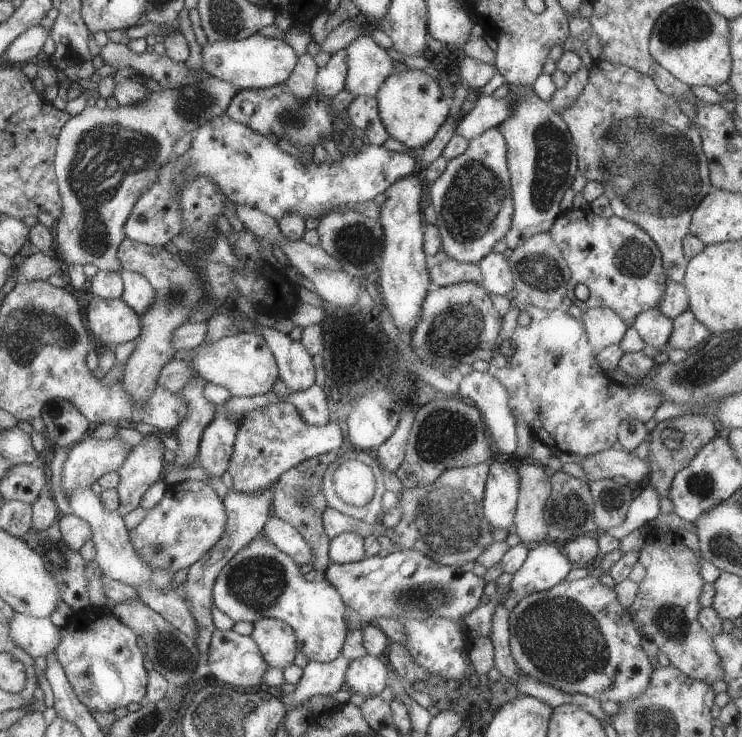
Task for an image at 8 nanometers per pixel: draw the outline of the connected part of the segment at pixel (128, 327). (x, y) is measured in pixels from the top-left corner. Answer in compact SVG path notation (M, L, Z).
M93 296L87 304L85 318L95 345L113 348L116 344L135 340L140 334L140 316L120 299L101 299Z

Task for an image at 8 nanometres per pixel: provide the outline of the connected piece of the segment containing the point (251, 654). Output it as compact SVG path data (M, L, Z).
M214 629L204 667L219 682L231 685L233 689L237 688L239 691L247 691L255 690L262 684L261 678L269 666L263 661L257 644L250 636L243 636L243 634L240 636L231 629L227 631Z

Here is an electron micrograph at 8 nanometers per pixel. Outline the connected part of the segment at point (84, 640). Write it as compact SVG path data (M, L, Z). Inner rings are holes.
M89 606L73 614L60 628L60 640L54 649L69 685L89 711L112 712L130 703L142 704L146 696L147 673L136 635L110 612Z

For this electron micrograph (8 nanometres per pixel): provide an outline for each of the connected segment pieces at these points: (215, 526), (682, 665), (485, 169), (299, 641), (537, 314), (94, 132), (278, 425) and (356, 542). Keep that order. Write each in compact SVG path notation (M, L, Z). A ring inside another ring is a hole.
M185 480L166 485L159 504L147 510L147 515L129 530L131 545L151 569L167 569L171 574L188 568L204 556L221 537L226 517L217 494L206 482Z
M654 529L644 534L638 562L645 570L645 577L638 583L635 600L627 609L637 633L652 640L659 652L669 659L670 665L689 679L707 685L722 680L722 665L716 656L712 636L699 625L697 619L701 608L698 597L703 587L698 558L683 544L677 533Z
M498 126L469 140L467 149L446 163L443 173L427 187L441 248L449 259L477 263L490 254L493 244L505 237L512 224L506 143Z
M257 535L248 544L245 544L217 574L212 585L212 604L235 623L238 621L253 623L261 618L279 620L293 630L297 652L303 654L308 662L332 662L340 656L348 630L343 621L346 607L335 588L326 579L318 577L312 582L307 582L299 569L300 566L287 554L277 549L267 537Z
M512 302L502 317L496 342L497 346L492 349L488 363L488 374L505 390L513 419L523 422L535 435L535 439L557 454L580 454L589 457L612 449L621 420L630 417L645 423L654 416L662 402L660 393L647 385L626 388L602 373L596 360L597 352L589 345L580 318L572 318L559 309L547 311L529 304ZM519 311L524 311L529 316L529 324L525 327L516 322Z
M182 8L176 20L178 30L184 37L189 52L189 57L183 64L189 71L194 71L199 78L190 85L173 89L160 86L161 90L149 91L147 97L143 97L133 105L119 105L115 110L110 110L108 107L103 110L99 110L96 106L85 107L79 114L70 116L56 137L54 151L54 174L61 208L55 224L57 250L49 257L30 253L19 262L14 260L17 272L14 273L14 266L11 266L7 271L7 277L11 274L15 275L15 284L26 281L45 281L55 274L64 275L69 266L75 265L91 264L101 271L119 272L121 268L116 258L117 248L125 238L123 226L135 202L157 181L159 172L175 158L172 148L180 137L187 132L193 134L203 127L203 124L208 124L213 118L224 114L237 91L231 84L211 77L202 68L200 46L195 40L186 8Z
M277 403L247 412L239 421L228 473L233 481L232 490L257 493L274 487L274 483L292 467L309 458L336 452L343 442L342 429L337 422L309 425L290 403Z
M342 533L328 540L330 563L342 564L364 560L364 538L358 533Z

